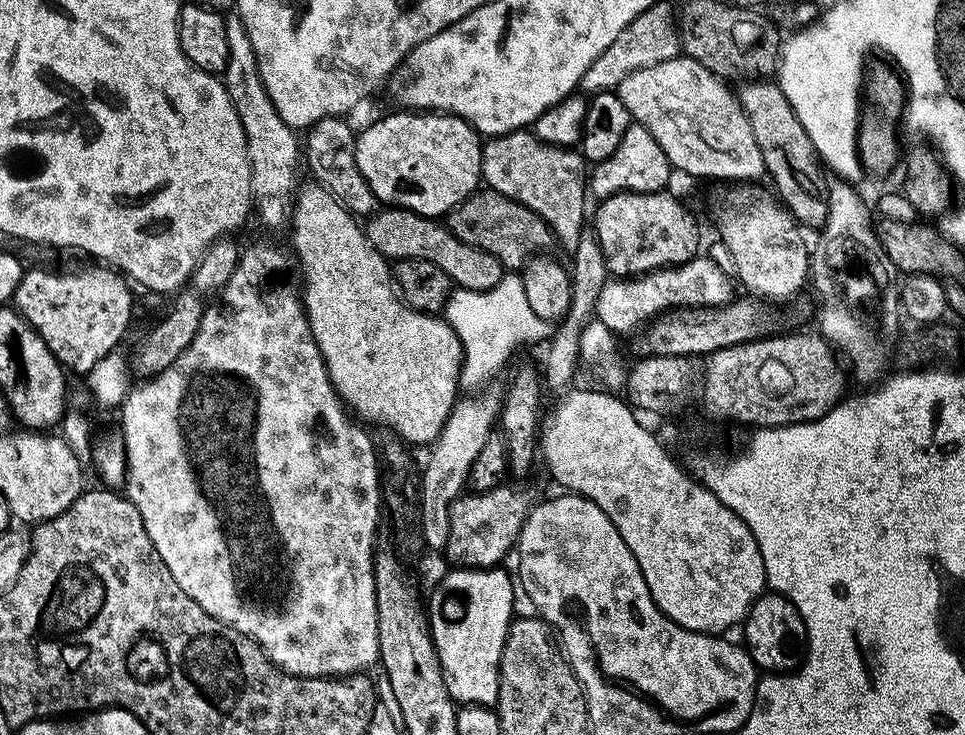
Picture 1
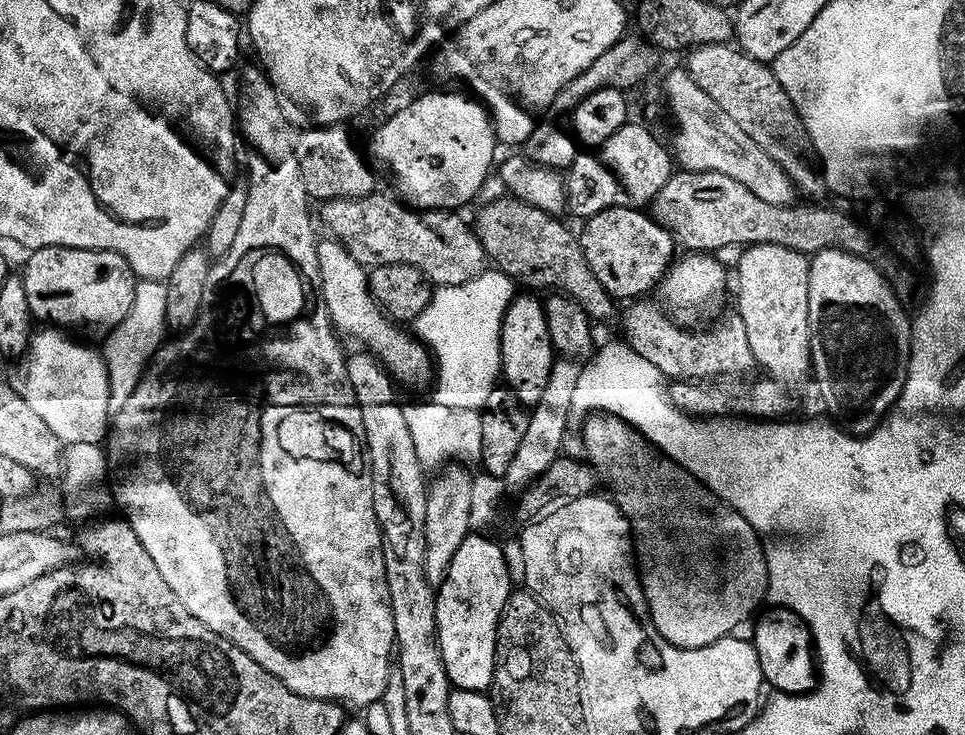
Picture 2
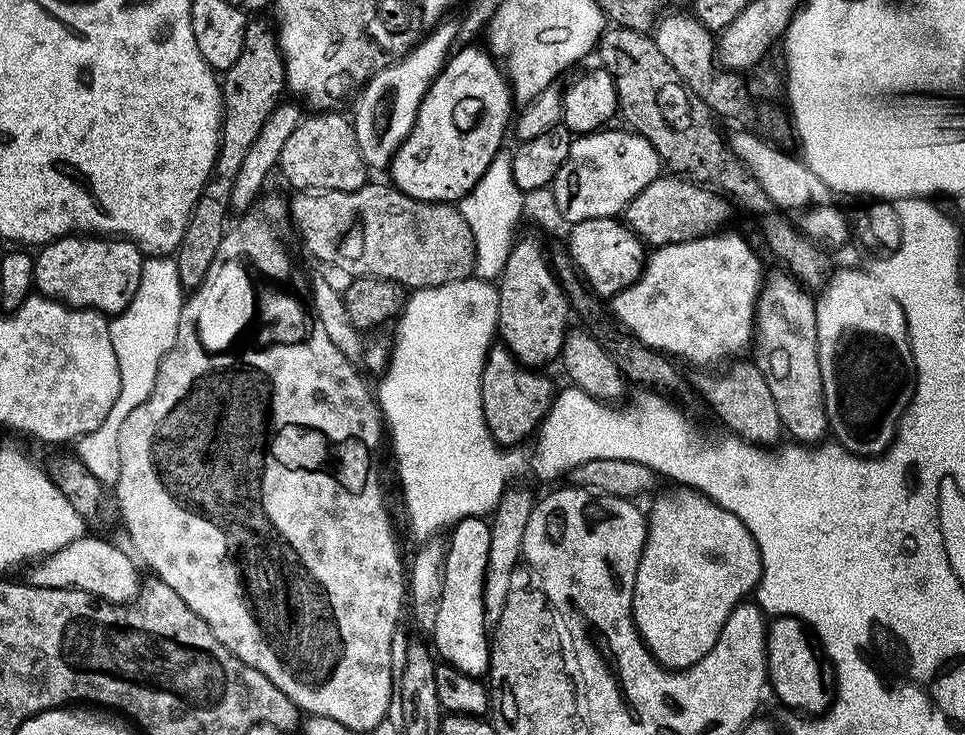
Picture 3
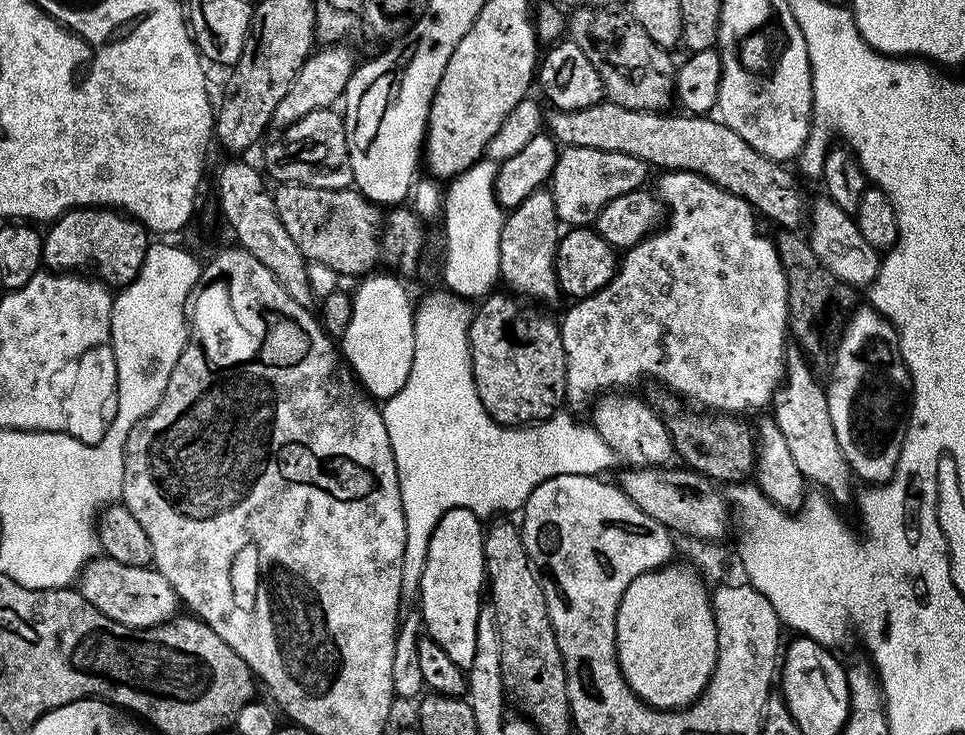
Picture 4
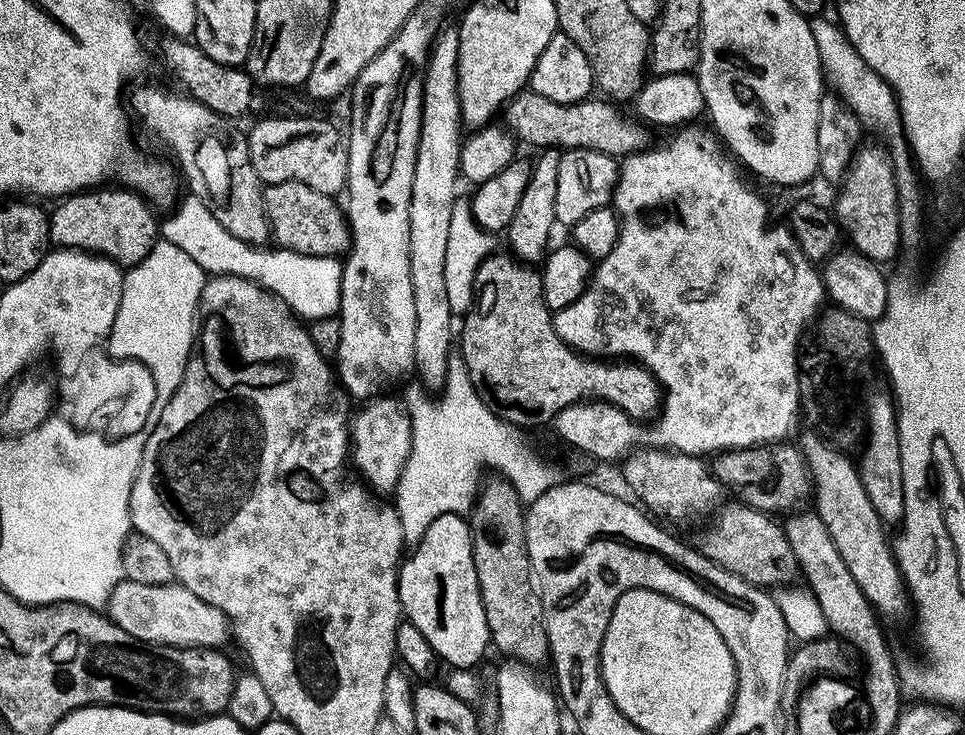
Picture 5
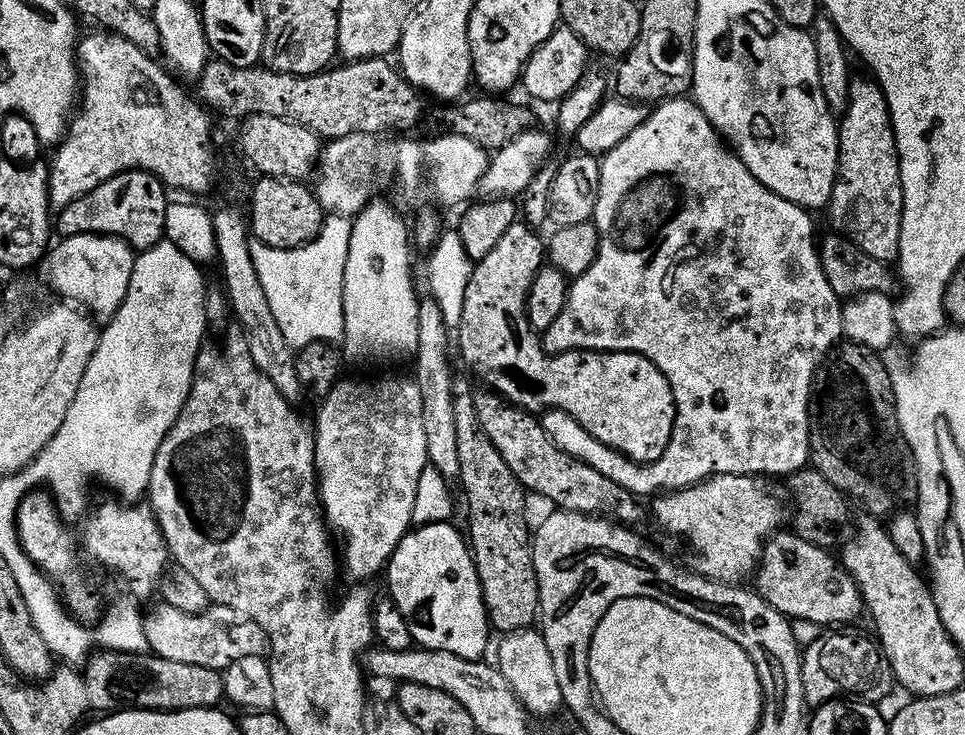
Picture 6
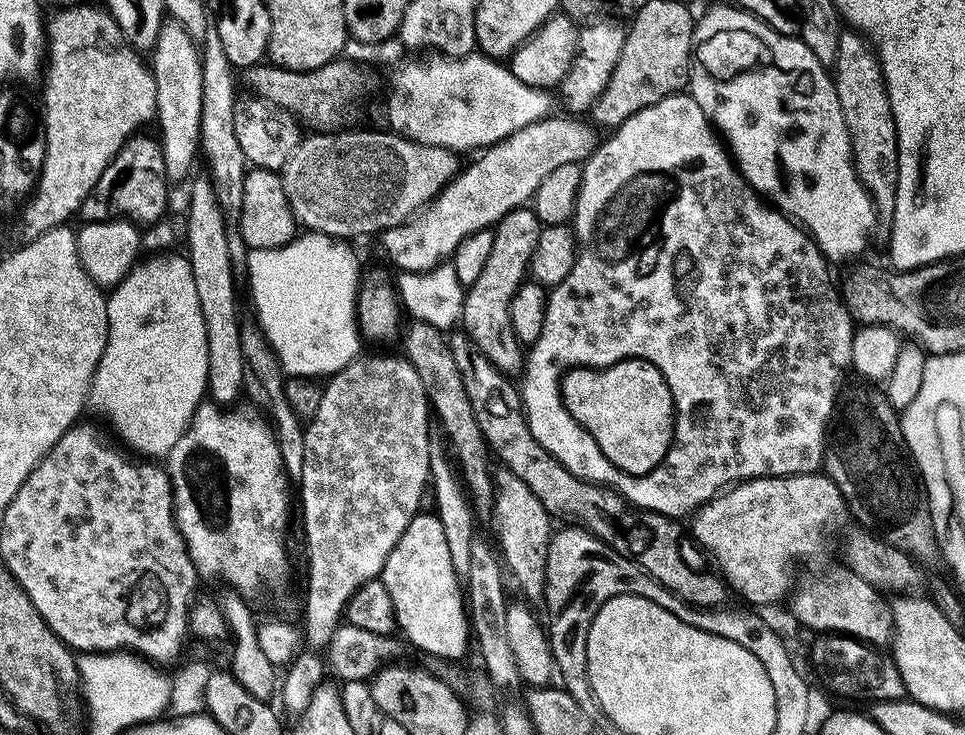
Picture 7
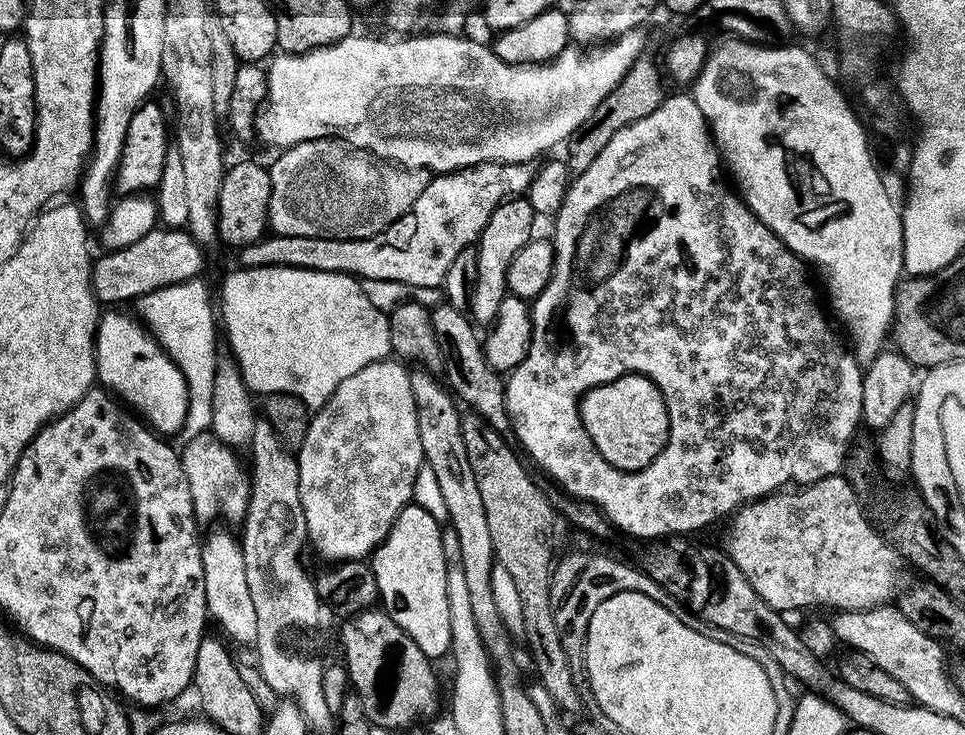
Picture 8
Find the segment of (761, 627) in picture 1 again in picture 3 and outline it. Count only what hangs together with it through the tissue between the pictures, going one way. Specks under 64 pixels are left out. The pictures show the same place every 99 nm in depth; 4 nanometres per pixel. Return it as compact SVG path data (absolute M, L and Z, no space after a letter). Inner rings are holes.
M777 616L768 624L768 684L786 707L793 708L793 713L823 714L828 711L834 699L834 676L826 668L824 672L820 660L821 653L803 620L797 616Z

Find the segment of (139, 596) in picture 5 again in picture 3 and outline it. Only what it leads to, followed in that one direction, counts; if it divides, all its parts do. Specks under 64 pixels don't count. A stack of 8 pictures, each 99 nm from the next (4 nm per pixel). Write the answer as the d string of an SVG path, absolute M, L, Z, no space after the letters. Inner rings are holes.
M85 534L62 546L62 550L33 563L30 580L37 588L77 588L109 604L126 604L135 600L142 583L137 561L129 556L110 541Z

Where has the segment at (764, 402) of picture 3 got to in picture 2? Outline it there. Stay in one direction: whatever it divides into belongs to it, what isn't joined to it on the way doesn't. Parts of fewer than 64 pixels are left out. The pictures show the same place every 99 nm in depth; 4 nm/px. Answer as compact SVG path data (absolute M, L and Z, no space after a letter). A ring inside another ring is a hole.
M636 298L631 301L627 305L628 308L625 310L623 309L622 312L622 320L624 316L624 334L626 337L626 343L629 348L633 348L638 354L642 354L642 358L647 358L648 361L653 364L653 366L658 366L658 370L666 377L669 378L671 381L674 382L712 382L715 381L717 378L724 378L720 376L740 376L743 372L748 372L751 368L754 368L754 361L752 358L752 351L750 350L750 342L746 342L746 326L742 322L742 318L740 317L740 313L735 310L729 310L729 312L724 312L721 314L720 317L717 318L716 321L713 322L709 328L696 328L691 332L688 328L679 328L678 325L675 324L674 321L671 320L670 317L667 316L666 313L663 312L662 309L659 308L658 305L652 301L652 298Z

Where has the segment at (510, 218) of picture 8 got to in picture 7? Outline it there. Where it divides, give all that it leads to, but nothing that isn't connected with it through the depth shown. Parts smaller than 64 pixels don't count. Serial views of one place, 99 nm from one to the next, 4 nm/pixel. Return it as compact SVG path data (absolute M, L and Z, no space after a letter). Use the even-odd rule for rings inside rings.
M531 207L512 208L510 214L503 216L494 225L494 246L490 249L490 258L486 258L482 274L478 274L478 279L474 283L467 285L464 294L463 331L489 362L505 374L519 373L526 359L521 345L512 335L510 302L518 286L525 283L529 275L531 256L538 244L541 229L540 219Z

